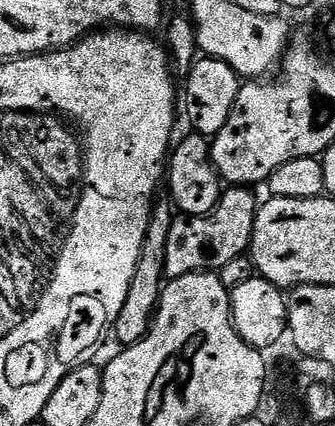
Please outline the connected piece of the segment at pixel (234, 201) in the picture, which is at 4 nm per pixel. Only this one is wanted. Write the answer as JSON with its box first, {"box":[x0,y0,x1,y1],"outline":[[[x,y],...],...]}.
{"box":[165,186,259,280],"outline":[[[229,186],[222,191],[221,201],[205,216],[178,215],[171,226],[171,234],[167,234],[167,250],[165,251],[165,274],[169,280],[187,275],[188,272],[220,273],[220,268],[233,264],[242,255],[248,253],[249,243],[253,240],[253,227],[259,207],[259,200],[252,196],[245,186]]]}

